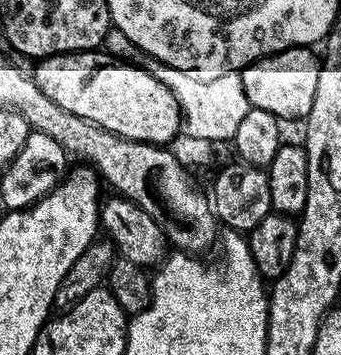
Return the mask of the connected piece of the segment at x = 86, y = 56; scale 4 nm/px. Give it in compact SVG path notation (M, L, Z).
M105 51L43 57L33 66L32 76L36 87L44 91L52 103L124 139L166 147L183 128L182 109L168 86L137 63L115 63Z

